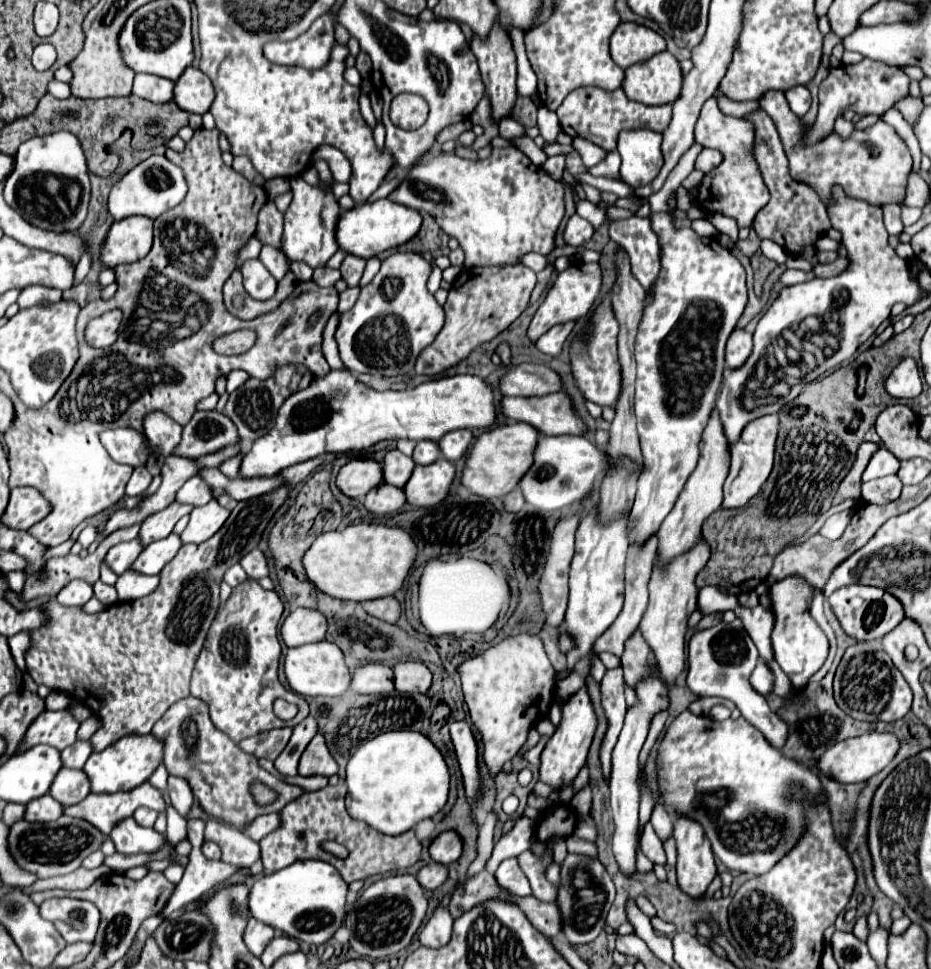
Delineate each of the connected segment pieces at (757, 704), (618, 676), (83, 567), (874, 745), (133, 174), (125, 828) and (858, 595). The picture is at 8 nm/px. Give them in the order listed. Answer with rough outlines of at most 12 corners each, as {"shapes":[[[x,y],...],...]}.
{"shapes":[[[740,619],[688,641],[688,687],[734,701],[774,745],[786,723],[752,689],[758,649]],[[622,667],[608,669],[600,703],[608,719],[600,743],[602,775],[610,775],[612,747],[626,715]],[[140,525],[114,531],[86,557],[48,559],[26,579],[20,601],[56,597],[72,579],[94,585],[108,549],[132,541]],[[892,733],[846,739],[816,759],[838,783],[862,783],[892,761]],[[152,155],[108,197],[114,219],[156,219],[186,197],[180,167]],[[132,817],[110,833],[122,855],[156,853],[164,835]],[[842,587],[830,607],[846,635],[874,641],[902,619],[884,589]]]}

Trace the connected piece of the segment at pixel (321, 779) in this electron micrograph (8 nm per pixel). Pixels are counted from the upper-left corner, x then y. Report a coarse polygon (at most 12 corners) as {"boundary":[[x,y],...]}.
{"boundary":[[324,775],[292,777],[304,791],[316,791],[328,785]]}

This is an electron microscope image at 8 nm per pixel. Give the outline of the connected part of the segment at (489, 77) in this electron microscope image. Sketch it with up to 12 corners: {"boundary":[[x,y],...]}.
{"boundary":[[494,25],[472,53],[494,123],[512,117],[516,57],[510,37]]}

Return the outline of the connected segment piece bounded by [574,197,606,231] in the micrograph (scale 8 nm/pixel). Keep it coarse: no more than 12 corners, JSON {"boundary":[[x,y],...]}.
{"boundary":[[576,199],[576,213],[598,231],[604,211],[588,199]]}

